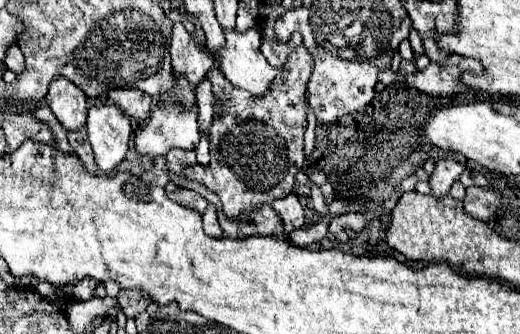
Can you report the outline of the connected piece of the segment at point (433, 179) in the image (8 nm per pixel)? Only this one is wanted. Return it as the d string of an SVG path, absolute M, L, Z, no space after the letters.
M453 159L437 161L437 163L435 163L435 171L433 171L431 177L429 177L431 193L433 193L435 197L445 197L445 195L449 195L451 185L461 177L463 169L465 169L465 165L453 161Z

